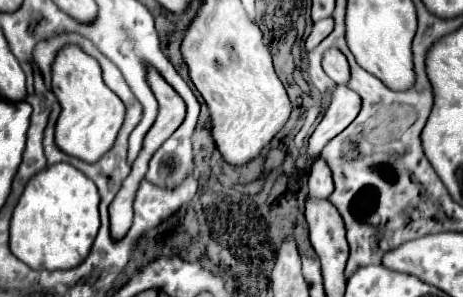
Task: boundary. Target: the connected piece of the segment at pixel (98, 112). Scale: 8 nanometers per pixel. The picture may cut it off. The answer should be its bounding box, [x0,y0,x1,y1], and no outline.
[53,45,125,165]

